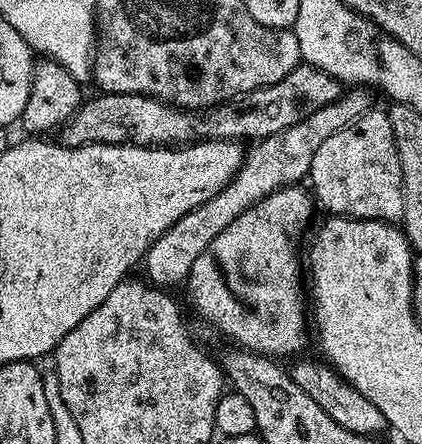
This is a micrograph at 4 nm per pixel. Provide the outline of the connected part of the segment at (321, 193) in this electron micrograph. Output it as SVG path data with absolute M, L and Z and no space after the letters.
M378 107L371 108L360 119L351 121L348 127L328 135L328 139L324 139L320 147L316 147L316 156L312 158L312 167L308 174L308 185L317 204L321 208L323 205L327 214L360 221L401 222L406 196L402 190L402 164L396 151L389 112L382 110L381 113Z

